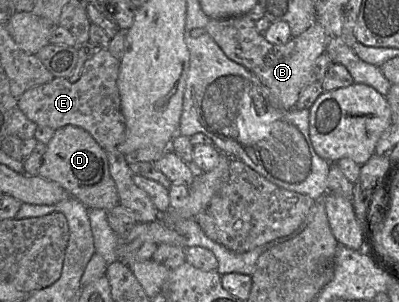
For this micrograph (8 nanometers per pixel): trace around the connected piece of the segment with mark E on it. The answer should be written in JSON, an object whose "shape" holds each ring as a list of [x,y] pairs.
{"shape":[[[101,48],[85,61],[81,75],[75,82],[65,77],[54,77],[47,83],[26,90],[18,98],[17,107],[36,125],[48,126],[54,130],[66,125],[77,126],[87,131],[104,150],[118,150],[125,138],[125,120],[117,87],[119,68],[120,59],[115,58],[107,48]]]}

